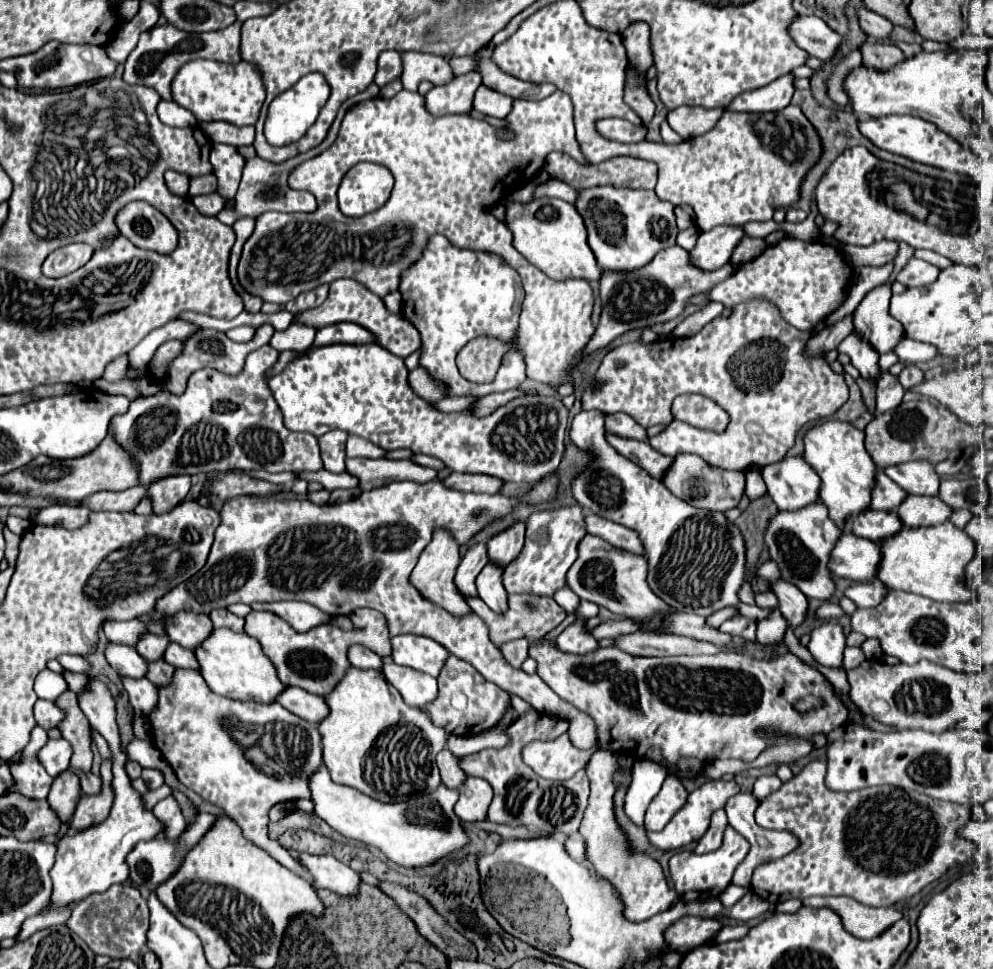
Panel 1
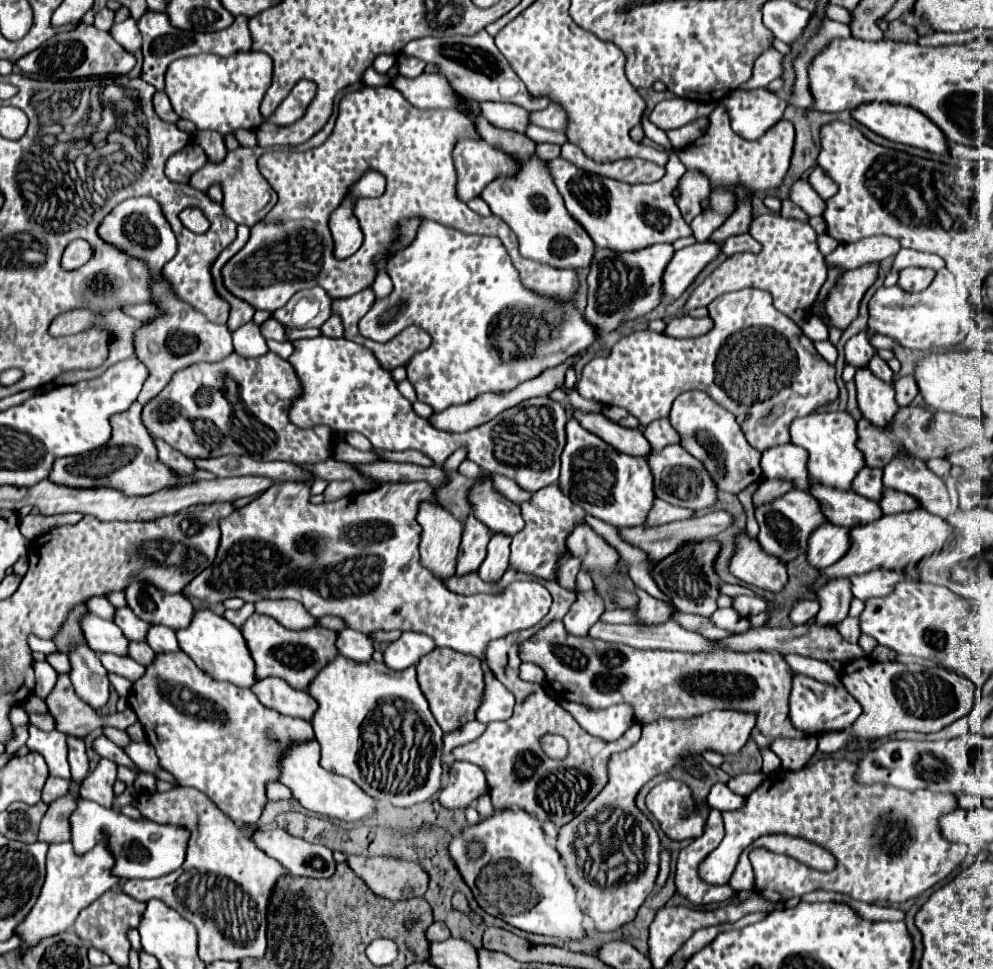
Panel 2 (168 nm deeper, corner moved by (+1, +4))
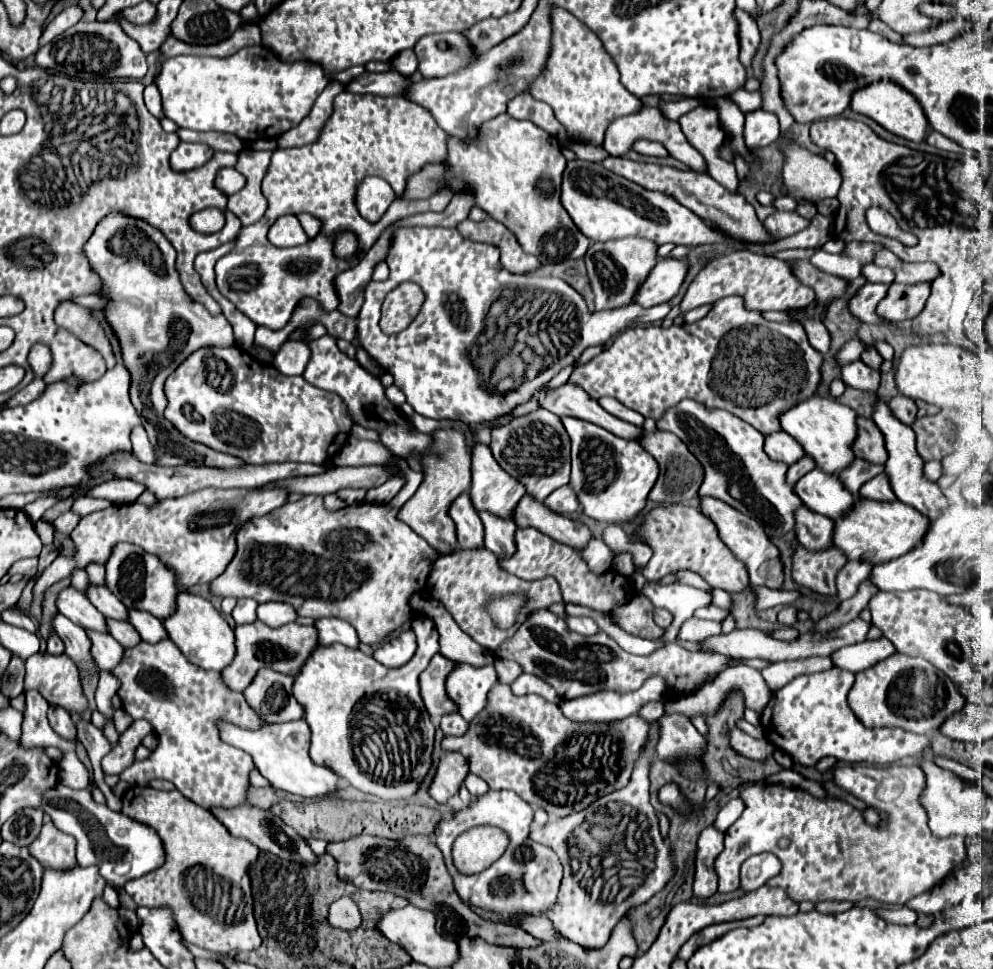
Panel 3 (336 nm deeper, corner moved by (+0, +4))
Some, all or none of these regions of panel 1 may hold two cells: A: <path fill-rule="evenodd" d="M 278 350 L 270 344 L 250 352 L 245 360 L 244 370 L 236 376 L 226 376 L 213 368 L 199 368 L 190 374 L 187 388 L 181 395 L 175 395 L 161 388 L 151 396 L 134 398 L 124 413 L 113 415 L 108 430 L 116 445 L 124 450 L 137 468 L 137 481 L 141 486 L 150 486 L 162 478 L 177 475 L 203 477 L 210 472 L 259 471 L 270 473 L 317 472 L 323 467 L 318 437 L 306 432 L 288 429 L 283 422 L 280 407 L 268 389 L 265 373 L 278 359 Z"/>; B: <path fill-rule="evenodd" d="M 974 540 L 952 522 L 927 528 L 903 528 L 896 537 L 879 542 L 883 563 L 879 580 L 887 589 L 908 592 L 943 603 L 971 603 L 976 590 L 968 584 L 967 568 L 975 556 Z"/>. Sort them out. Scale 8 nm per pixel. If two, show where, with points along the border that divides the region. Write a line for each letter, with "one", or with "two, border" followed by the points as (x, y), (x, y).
A: one
B: one

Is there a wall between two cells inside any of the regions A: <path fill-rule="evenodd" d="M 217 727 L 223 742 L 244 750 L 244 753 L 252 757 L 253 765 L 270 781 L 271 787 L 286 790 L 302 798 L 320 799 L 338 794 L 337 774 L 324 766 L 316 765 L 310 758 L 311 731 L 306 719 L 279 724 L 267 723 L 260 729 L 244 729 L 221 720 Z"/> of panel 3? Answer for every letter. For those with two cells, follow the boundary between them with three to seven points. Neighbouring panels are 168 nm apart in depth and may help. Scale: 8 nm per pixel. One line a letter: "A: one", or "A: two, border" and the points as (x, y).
A: one

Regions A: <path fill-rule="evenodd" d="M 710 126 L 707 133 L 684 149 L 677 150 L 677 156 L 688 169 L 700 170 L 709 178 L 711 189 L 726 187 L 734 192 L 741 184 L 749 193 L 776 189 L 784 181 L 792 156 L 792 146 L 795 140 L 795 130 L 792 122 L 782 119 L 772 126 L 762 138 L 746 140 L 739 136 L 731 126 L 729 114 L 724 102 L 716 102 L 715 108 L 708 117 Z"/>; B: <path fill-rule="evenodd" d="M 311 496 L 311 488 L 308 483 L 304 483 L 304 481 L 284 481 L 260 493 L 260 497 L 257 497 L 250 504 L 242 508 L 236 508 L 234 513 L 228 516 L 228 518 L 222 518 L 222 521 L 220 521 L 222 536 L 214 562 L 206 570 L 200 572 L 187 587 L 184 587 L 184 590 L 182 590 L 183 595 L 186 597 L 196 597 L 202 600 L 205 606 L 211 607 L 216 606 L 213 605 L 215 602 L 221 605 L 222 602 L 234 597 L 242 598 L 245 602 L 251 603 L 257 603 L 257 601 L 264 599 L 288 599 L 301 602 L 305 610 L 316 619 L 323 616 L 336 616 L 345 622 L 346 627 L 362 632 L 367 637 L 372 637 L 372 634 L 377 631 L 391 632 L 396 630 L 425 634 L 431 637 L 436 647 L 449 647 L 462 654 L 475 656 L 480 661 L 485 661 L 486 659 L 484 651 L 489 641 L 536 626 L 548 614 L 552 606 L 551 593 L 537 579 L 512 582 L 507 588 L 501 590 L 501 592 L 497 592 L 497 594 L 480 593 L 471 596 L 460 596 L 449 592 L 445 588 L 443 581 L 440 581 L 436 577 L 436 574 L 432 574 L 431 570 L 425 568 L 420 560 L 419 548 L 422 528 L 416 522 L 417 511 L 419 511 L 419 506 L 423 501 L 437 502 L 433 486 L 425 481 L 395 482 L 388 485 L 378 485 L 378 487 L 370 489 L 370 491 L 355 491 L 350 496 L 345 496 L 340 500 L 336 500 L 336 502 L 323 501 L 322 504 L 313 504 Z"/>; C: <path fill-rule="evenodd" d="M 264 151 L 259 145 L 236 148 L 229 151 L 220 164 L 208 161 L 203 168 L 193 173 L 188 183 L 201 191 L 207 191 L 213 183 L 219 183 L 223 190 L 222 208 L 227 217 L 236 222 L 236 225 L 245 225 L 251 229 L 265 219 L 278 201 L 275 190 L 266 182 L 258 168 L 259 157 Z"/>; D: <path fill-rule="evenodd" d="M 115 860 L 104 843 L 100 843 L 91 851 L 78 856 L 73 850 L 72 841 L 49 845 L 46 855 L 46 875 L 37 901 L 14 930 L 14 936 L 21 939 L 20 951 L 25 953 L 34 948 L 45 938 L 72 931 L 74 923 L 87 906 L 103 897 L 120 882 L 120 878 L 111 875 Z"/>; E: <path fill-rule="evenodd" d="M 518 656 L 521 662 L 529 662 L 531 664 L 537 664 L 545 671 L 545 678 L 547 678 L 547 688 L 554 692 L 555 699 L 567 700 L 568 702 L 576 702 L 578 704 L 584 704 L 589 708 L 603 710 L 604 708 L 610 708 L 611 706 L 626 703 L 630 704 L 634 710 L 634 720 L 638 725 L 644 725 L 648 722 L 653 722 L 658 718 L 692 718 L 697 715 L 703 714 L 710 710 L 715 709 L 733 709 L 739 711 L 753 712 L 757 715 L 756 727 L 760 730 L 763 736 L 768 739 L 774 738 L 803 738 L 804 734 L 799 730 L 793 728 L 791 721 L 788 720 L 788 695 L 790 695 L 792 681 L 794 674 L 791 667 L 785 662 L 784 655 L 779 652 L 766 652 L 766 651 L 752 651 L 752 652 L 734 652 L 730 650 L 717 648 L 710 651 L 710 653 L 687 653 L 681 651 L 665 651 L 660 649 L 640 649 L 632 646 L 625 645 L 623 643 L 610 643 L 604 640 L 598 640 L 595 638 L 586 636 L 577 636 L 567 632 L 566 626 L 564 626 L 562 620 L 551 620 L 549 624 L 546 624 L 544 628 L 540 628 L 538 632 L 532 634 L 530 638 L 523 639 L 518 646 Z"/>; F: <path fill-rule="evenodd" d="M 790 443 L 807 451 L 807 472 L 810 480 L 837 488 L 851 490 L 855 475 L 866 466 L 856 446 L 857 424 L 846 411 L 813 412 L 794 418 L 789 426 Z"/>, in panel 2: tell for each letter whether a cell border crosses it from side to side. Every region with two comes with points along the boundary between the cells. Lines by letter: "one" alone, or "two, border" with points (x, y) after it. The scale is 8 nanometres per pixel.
A: one
B: one
C: one
D: one
E: one
F: one

